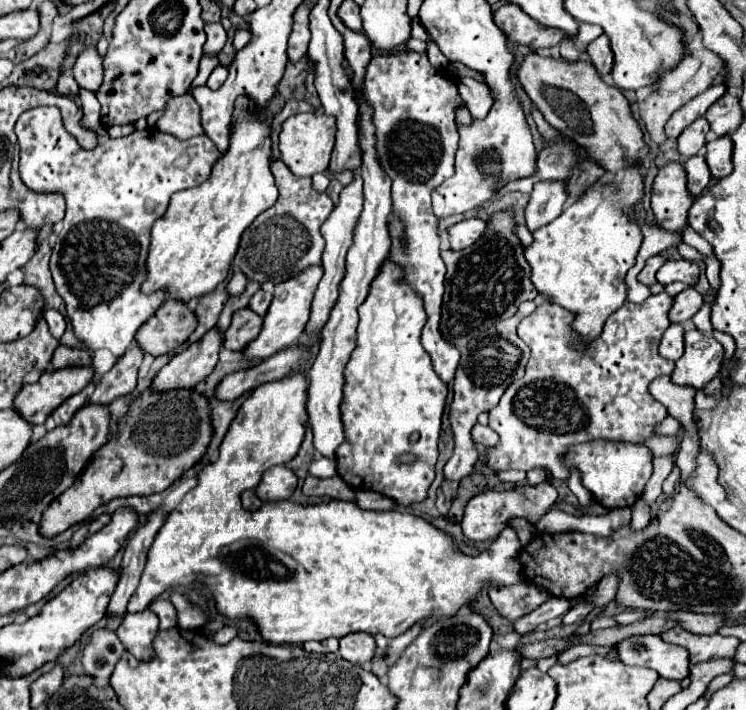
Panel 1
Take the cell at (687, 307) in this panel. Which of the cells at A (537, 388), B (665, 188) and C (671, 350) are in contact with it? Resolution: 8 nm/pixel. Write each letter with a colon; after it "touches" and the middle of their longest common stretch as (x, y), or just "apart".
A: touches (669, 311)
B: apart
C: touches (678, 323)

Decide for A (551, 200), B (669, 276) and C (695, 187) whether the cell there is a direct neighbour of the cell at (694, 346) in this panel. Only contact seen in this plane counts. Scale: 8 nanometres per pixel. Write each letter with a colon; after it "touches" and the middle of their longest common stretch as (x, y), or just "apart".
A: apart
B: apart
C: apart

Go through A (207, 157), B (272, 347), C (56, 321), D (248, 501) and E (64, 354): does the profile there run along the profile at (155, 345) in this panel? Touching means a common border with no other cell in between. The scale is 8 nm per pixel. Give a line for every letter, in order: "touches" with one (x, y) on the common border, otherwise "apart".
A: touches (148, 320)
B: apart
C: apart
D: apart
E: apart

